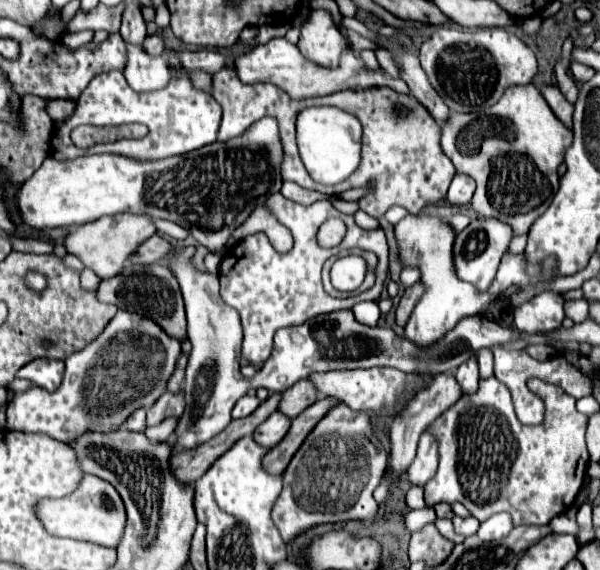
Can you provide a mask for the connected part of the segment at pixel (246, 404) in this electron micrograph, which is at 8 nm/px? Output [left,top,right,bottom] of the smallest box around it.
[231,395,259,419]

